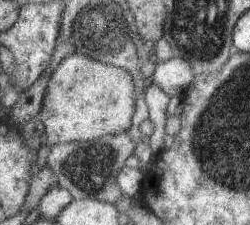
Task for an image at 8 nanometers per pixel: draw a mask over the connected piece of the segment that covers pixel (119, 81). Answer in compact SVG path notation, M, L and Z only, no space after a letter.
M75 52L64 58L55 68L50 77L47 95L40 111L40 125L44 127L45 135L51 144L71 142L89 142L103 136L117 135L133 129L135 115L136 80L129 70L121 66L106 64L81 52Z

